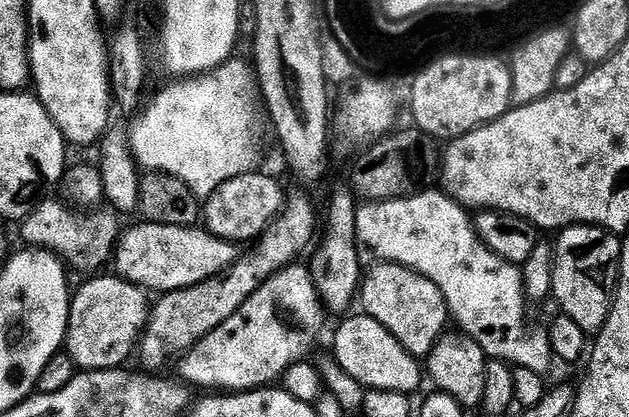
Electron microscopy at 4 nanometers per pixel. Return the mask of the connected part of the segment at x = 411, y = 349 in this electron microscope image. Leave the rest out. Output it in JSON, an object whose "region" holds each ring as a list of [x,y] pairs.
{"region":[[[380,262],[372,273],[365,275],[362,280],[363,311],[373,316],[411,356],[424,358],[429,355],[436,344],[445,335],[444,327],[450,324],[448,304],[444,300],[442,290],[434,286],[426,277],[403,268],[400,264]]]}

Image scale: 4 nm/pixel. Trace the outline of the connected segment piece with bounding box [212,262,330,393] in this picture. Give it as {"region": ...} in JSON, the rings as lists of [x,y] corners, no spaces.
{"region":[[[296,262],[291,267],[274,274],[245,298],[236,313],[230,318],[226,318],[226,322],[222,322],[222,326],[216,328],[219,332],[228,332],[228,334],[220,334],[224,338],[218,344],[220,344],[220,348],[226,346],[226,350],[212,354],[214,364],[238,364],[236,372],[232,372],[230,368],[224,368],[222,390],[231,390],[233,393],[249,393],[255,389],[275,385],[279,376],[281,379],[292,370],[294,365],[301,363],[307,357],[304,355],[311,350],[312,343],[316,340],[315,332],[323,330],[324,323],[330,316],[322,303],[320,291],[311,271],[307,267],[303,268],[302,265],[303,263]]]}

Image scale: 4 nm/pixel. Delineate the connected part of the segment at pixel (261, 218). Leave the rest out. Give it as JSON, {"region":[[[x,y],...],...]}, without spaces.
{"region":[[[258,171],[226,181],[203,205],[203,227],[212,235],[240,246],[243,240],[255,241],[275,225],[284,212],[284,188],[274,177],[264,175],[263,171]]]}

